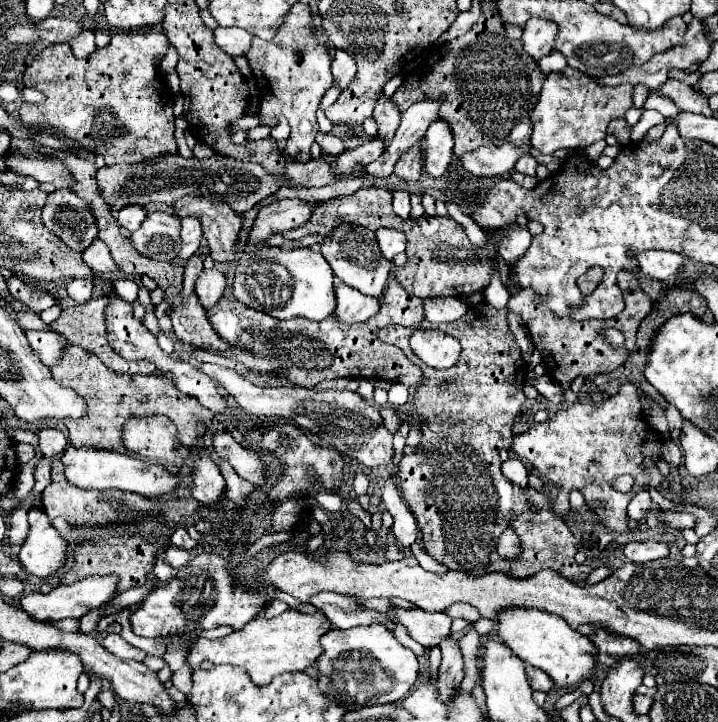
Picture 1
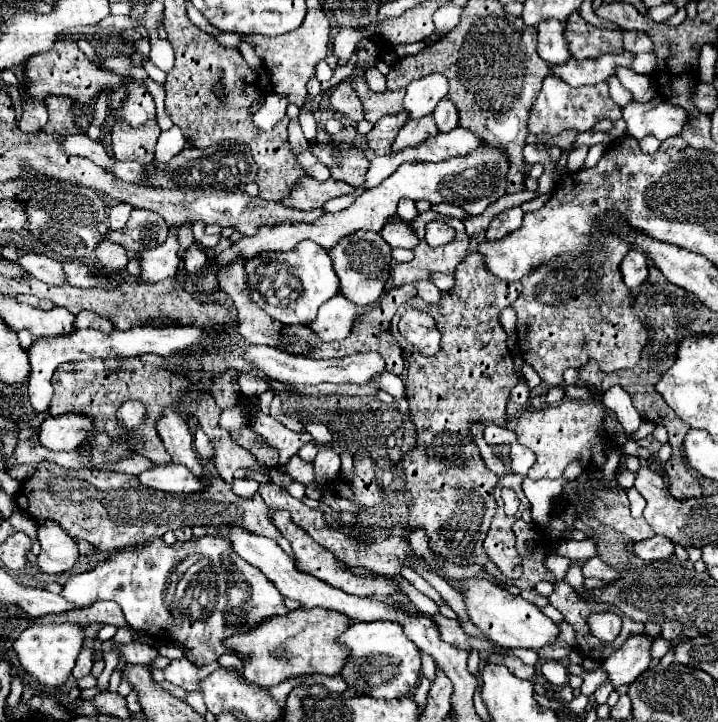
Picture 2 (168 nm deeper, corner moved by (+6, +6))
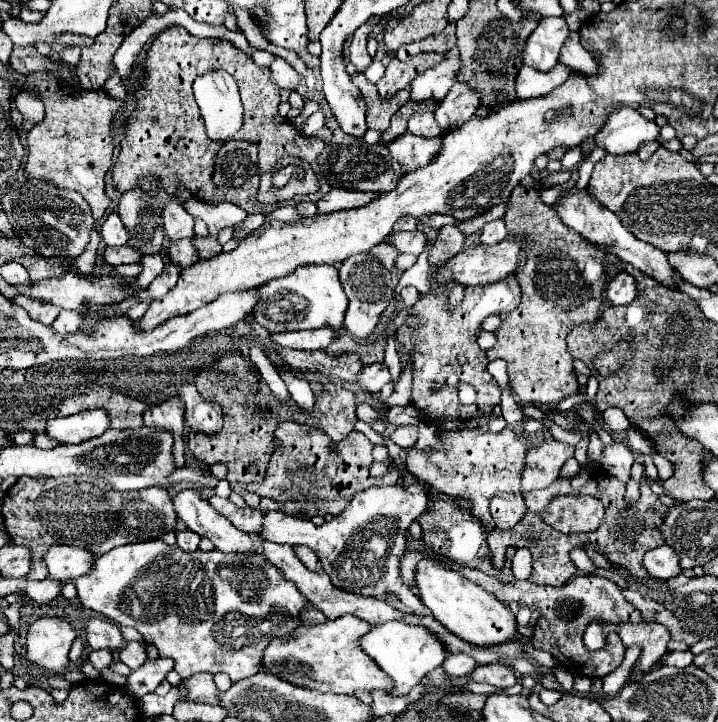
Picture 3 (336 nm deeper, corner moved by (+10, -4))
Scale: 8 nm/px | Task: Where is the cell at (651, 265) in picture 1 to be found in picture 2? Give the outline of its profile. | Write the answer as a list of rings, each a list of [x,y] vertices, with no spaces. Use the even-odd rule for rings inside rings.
[[[629,250],[629,254],[623,258],[619,270],[621,270],[623,282],[629,286],[629,290],[635,290],[647,278],[647,256],[637,250]]]

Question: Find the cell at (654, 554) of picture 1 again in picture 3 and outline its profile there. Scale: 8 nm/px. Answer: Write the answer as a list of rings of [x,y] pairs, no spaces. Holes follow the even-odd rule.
[[[667,544],[649,550],[643,556],[643,566],[653,578],[661,578],[661,580],[669,580],[681,572],[679,558],[673,552],[673,548],[669,548]]]

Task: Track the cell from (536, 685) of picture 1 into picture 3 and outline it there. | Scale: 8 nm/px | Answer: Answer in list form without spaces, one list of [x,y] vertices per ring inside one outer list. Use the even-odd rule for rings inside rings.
[[[487,664],[487,666],[477,666],[473,670],[473,682],[485,682],[497,688],[509,688],[517,682],[513,668],[505,666],[505,664]]]

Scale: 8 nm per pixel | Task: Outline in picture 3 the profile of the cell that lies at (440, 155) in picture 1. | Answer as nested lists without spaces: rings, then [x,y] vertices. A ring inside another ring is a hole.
[[[455,84],[445,100],[435,110],[435,120],[441,128],[441,136],[447,132],[453,132],[455,128],[461,128],[479,106],[479,96],[465,84]]]

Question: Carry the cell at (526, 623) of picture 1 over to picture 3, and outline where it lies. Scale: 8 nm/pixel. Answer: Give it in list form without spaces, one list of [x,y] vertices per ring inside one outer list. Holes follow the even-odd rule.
[[[421,560],[417,566],[417,596],[431,610],[431,614],[455,636],[475,646],[497,646],[515,640],[517,634],[517,618],[509,606],[499,602],[493,594],[485,592],[481,586],[461,578],[457,572],[447,570],[435,562]]]

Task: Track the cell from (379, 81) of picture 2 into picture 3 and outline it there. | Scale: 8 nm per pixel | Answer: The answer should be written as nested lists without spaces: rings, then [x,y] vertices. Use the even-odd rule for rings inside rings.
[[[373,18],[369,20],[367,24],[363,24],[355,34],[353,34],[353,40],[351,40],[351,46],[349,46],[349,62],[359,70],[359,72],[365,72],[365,68],[371,64],[371,56],[367,54],[367,36],[369,32],[375,28],[375,24],[379,22],[379,18]]]

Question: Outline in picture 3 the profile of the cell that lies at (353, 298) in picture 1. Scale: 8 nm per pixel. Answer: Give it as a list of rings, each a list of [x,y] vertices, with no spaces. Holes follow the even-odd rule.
[[[331,326],[317,328],[317,330],[301,330],[301,332],[281,332],[271,334],[277,344],[285,348],[297,348],[297,350],[325,350],[331,340],[335,338],[335,330]]]

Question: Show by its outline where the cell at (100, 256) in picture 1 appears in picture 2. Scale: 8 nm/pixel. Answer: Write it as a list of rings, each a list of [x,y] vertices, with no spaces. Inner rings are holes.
[[[103,240],[99,246],[97,246],[97,262],[101,264],[103,270],[107,270],[109,274],[117,272],[117,270],[123,270],[125,264],[127,264],[127,250],[121,246],[121,244],[115,244],[115,242],[109,242],[109,240]]]

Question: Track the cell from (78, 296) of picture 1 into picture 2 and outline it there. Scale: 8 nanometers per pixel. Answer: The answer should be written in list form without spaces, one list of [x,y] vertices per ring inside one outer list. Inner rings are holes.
[[[29,254],[19,258],[19,266],[29,272],[33,278],[53,284],[53,286],[63,286],[63,270],[57,260],[51,260],[49,256],[43,254]]]

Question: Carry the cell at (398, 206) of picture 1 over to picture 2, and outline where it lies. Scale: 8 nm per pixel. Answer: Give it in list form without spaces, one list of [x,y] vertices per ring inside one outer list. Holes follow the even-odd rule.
[[[403,200],[399,202],[399,208],[397,208],[397,216],[405,222],[411,222],[413,218],[417,218],[417,208],[415,208],[415,202],[413,200]]]

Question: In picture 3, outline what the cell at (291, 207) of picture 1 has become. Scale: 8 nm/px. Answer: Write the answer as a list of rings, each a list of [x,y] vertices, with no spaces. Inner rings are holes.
[[[333,188],[331,192],[327,192],[321,200],[317,200],[317,210],[321,214],[329,214],[329,212],[337,212],[341,210],[339,206],[365,206],[369,200],[373,200],[375,192],[353,192],[353,190],[345,190],[345,188]]]

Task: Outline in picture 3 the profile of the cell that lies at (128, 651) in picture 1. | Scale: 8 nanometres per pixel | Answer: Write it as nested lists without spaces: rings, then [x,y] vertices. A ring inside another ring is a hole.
[[[169,658],[147,660],[143,666],[139,666],[137,670],[131,672],[131,676],[127,678],[125,690],[131,696],[141,698],[147,692],[153,692],[157,688],[157,684],[161,684],[165,680],[169,670],[173,670],[173,660],[169,660]]]

